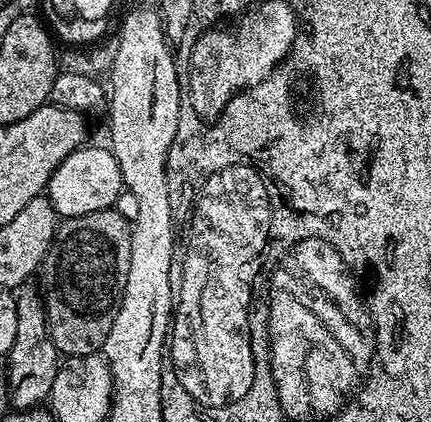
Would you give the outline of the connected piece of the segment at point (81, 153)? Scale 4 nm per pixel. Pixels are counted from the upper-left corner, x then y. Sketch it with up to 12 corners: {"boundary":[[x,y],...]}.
{"boundary":[[84,144],[51,174],[60,219],[110,210],[124,193],[106,145]]}

